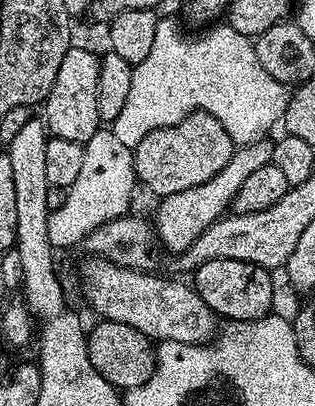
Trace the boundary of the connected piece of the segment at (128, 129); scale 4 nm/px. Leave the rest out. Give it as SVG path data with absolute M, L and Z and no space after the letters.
M158 19L155 26L155 42L147 58L135 65L127 103L123 106L119 118L111 122L111 129L124 146L134 149L151 130L175 126L175 122L193 112L206 112L219 118L219 122L223 122L223 130L227 130L227 134L237 146L266 139L270 135L268 132L276 124L278 127L282 123L290 93L286 85L271 78L271 74L267 74L267 70L259 66L259 58L255 58L253 40L228 26L212 28L205 30L210 32L203 33L198 40L185 40L180 26L175 21Z

